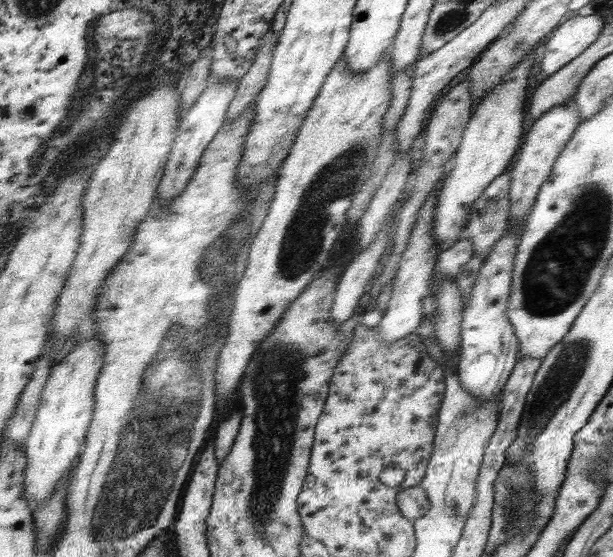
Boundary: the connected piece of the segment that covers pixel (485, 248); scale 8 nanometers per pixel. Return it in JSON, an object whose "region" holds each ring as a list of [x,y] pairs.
{"region":[[[509,172],[502,173],[493,179],[483,191],[483,195],[472,203],[468,232],[464,237],[471,239],[475,255],[479,255],[483,261],[508,229],[511,178]]]}

